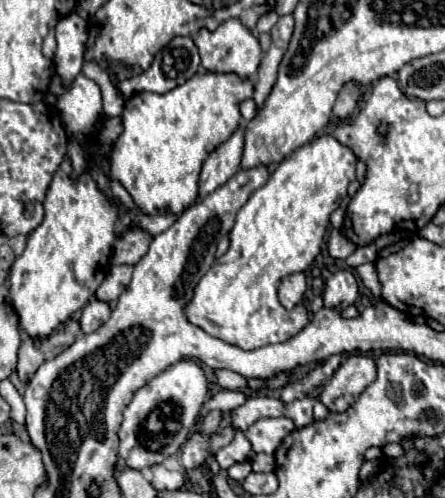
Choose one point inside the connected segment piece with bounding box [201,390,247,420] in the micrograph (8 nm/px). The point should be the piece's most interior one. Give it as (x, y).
(225, 400)

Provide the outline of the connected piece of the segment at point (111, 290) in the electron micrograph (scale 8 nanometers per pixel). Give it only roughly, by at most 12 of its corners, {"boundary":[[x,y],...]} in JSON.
{"boundary":[[111,266],[97,298],[117,300],[131,282],[133,266]]}

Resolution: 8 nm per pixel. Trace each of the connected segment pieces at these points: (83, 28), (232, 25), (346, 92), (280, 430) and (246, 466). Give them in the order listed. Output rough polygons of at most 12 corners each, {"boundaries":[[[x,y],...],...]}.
{"boundaries":[[[77,14],[55,26],[55,70],[69,86],[81,72],[87,22]],[[237,18],[195,34],[209,72],[251,78],[259,40]],[[347,82],[333,106],[333,116],[347,118],[361,96],[357,82]],[[263,418],[247,430],[255,452],[273,454],[295,430],[291,418]],[[249,462],[227,468],[227,476],[243,482],[249,472]]]}

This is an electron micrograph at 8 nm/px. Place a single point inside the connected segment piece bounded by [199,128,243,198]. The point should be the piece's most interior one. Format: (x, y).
(223, 162)

